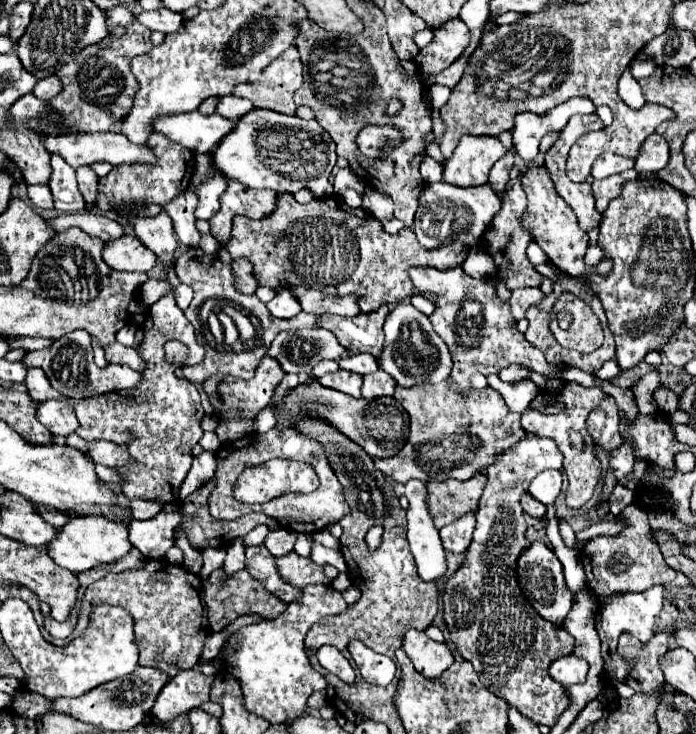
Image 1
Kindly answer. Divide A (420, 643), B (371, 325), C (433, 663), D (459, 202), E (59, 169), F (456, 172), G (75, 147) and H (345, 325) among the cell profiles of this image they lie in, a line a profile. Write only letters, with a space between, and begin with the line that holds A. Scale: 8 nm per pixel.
A C
B H
D
E
F
G

